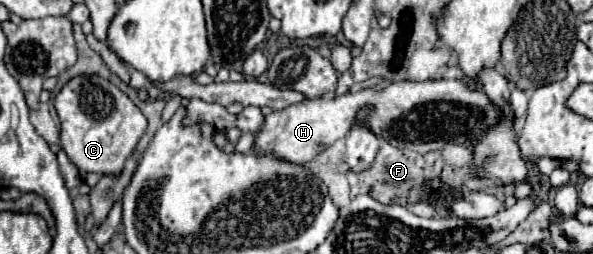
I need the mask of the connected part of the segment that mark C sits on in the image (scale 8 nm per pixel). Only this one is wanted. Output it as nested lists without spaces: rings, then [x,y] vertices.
[[[84,75],[72,79],[54,99],[62,133],[62,149],[80,173],[120,175],[124,161],[136,149],[140,137],[146,131],[146,117],[142,111],[108,79],[98,75]]]

